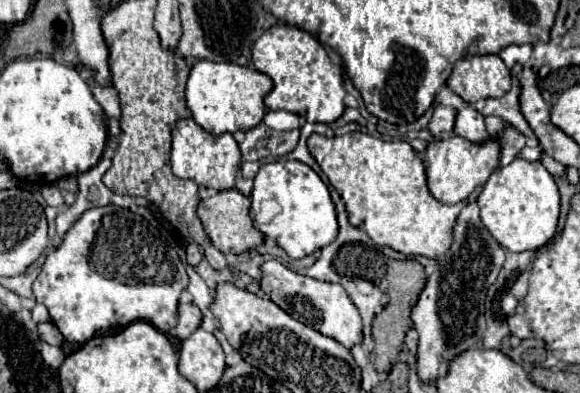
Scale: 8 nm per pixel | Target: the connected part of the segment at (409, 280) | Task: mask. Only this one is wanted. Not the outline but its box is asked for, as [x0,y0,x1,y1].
[372,259,426,373]

